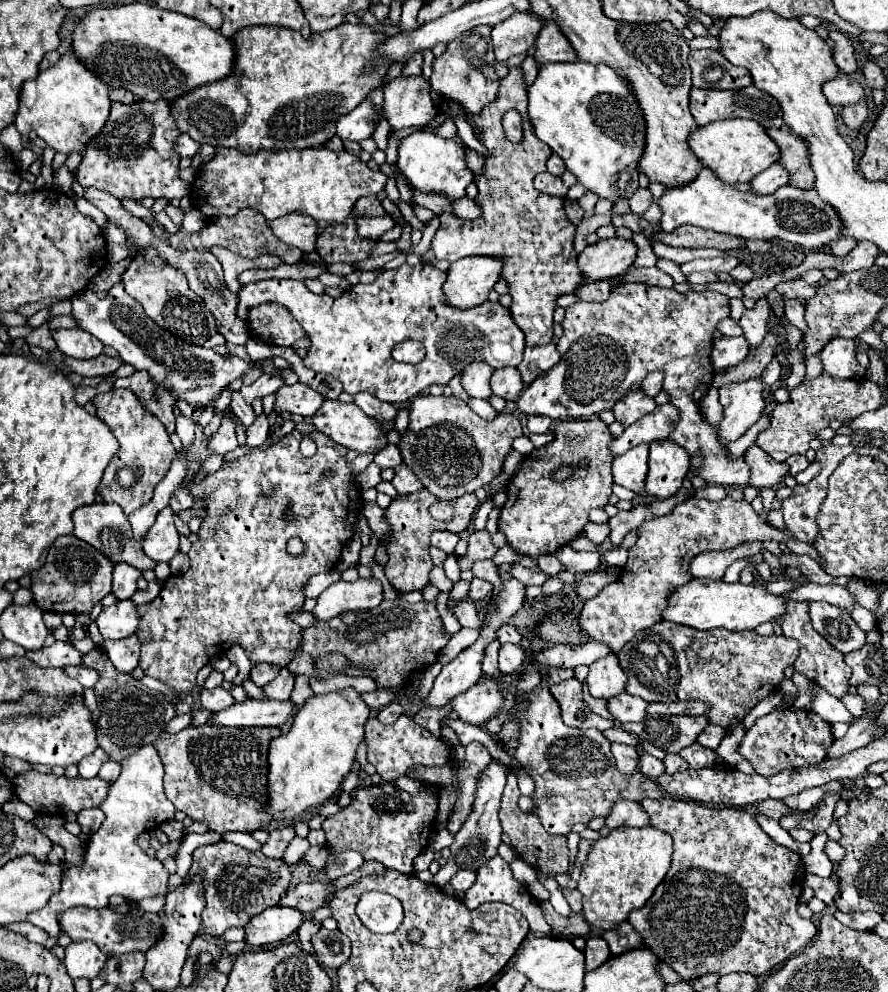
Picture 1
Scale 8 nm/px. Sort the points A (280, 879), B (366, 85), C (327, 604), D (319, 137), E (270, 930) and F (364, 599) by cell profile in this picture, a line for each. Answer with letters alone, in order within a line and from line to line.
A
B D
C F
E

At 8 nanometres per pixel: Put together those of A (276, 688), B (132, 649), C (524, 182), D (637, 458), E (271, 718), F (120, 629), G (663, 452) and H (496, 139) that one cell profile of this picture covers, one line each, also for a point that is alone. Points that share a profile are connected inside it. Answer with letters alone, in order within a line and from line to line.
A
B
C H
D
E
F
G

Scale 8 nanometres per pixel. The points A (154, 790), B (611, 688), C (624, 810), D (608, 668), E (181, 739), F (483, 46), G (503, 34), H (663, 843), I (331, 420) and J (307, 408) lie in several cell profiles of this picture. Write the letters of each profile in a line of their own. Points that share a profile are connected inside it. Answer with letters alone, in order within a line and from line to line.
A
B D
C
E
F
G
H
I
J

